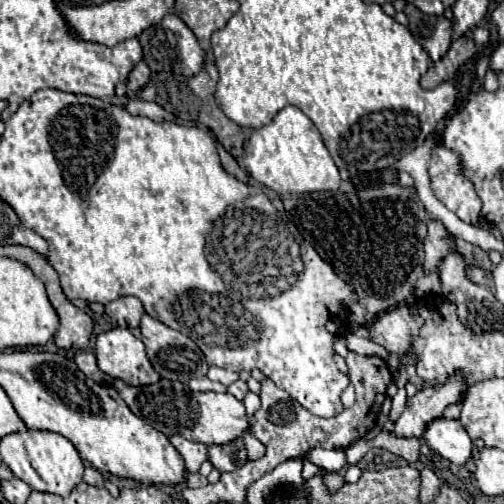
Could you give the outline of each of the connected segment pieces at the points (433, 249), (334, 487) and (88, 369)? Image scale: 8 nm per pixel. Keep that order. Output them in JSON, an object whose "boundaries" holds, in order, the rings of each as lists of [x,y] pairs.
{"boundaries":[[[[431,220],[429,222],[429,234],[425,240],[425,270],[437,270],[439,268],[439,260],[449,252],[449,244],[445,240],[447,230],[443,228],[443,224],[439,220]]],[[[323,472],[323,482],[325,486],[327,486],[327,490],[333,494],[333,492],[337,492],[343,484],[345,484],[345,480],[343,480],[343,476],[339,476],[337,472]]],[[[77,352],[73,360],[75,360],[75,364],[81,368],[81,372],[85,372],[85,376],[93,378],[93,380],[99,382],[99,384],[103,384],[103,382],[105,382],[105,384],[111,384],[111,380],[99,370],[93,352]]]]}

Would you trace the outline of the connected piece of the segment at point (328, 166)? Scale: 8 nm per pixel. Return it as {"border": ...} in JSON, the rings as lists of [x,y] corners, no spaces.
{"border":[[[295,106],[283,108],[267,126],[253,130],[245,148],[247,174],[279,194],[309,194],[337,190],[341,184],[339,170],[323,144],[315,124]]]}

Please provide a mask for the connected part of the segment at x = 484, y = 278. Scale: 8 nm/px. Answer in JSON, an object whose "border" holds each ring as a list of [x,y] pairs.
{"border":[[[467,266],[465,272],[467,272],[467,278],[469,278],[471,282],[475,282],[475,284],[487,284],[487,282],[491,280],[491,276],[489,276],[485,270],[477,268],[477,266]]]}

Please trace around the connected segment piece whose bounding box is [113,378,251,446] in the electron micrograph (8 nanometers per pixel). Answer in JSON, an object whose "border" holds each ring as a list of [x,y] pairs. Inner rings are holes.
{"border":[[[165,378],[159,380],[157,384],[139,386],[139,388],[129,386],[123,380],[115,380],[113,386],[135,416],[141,416],[151,426],[157,426],[157,430],[163,432],[165,436],[181,434],[193,442],[219,444],[221,446],[221,444],[229,444],[237,438],[241,438],[243,432],[247,432],[251,426],[251,422],[245,414],[243,402],[239,402],[235,396],[231,396],[227,392],[225,394],[191,392],[191,390],[181,392],[181,390],[175,390],[173,382],[165,380]],[[153,418],[155,418],[155,424],[153,424]]]}

